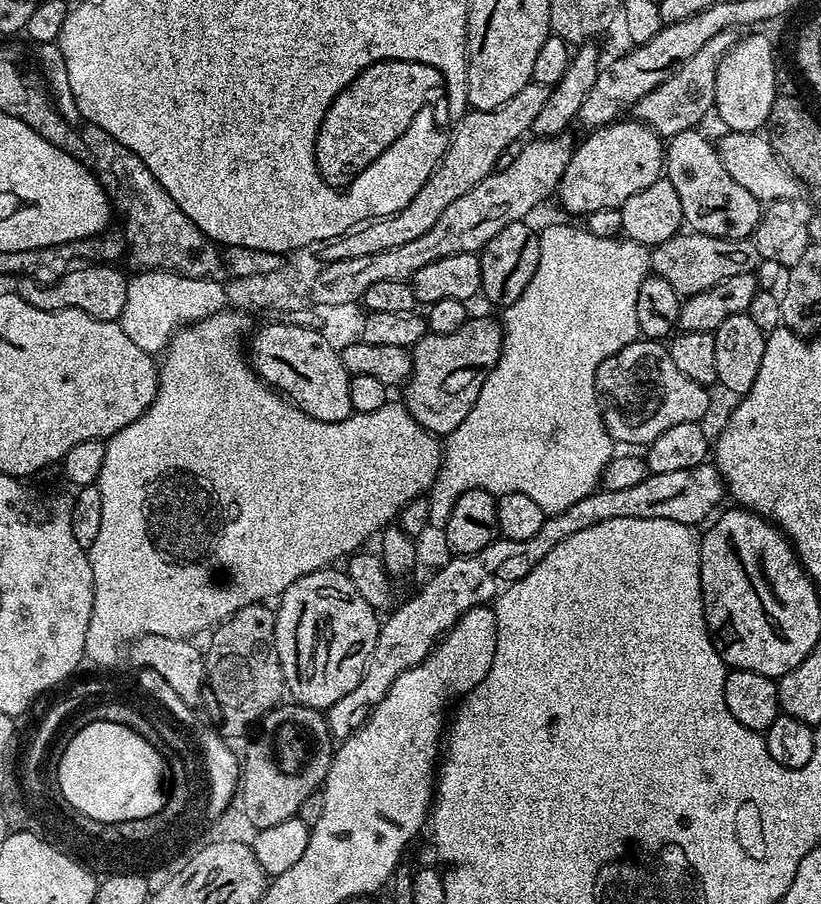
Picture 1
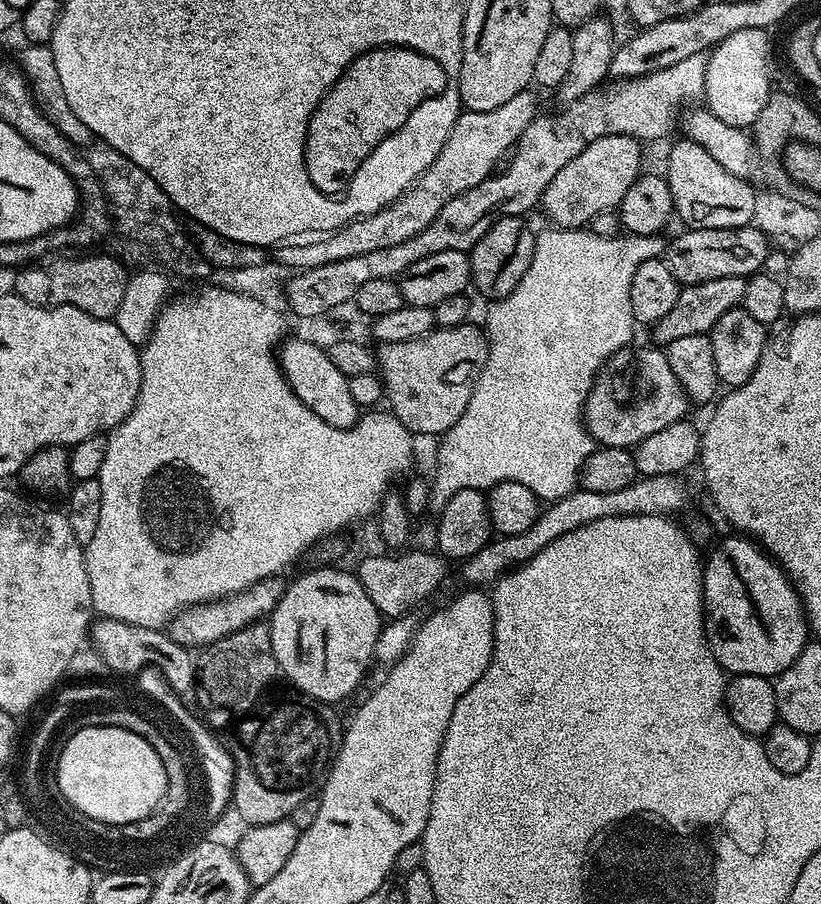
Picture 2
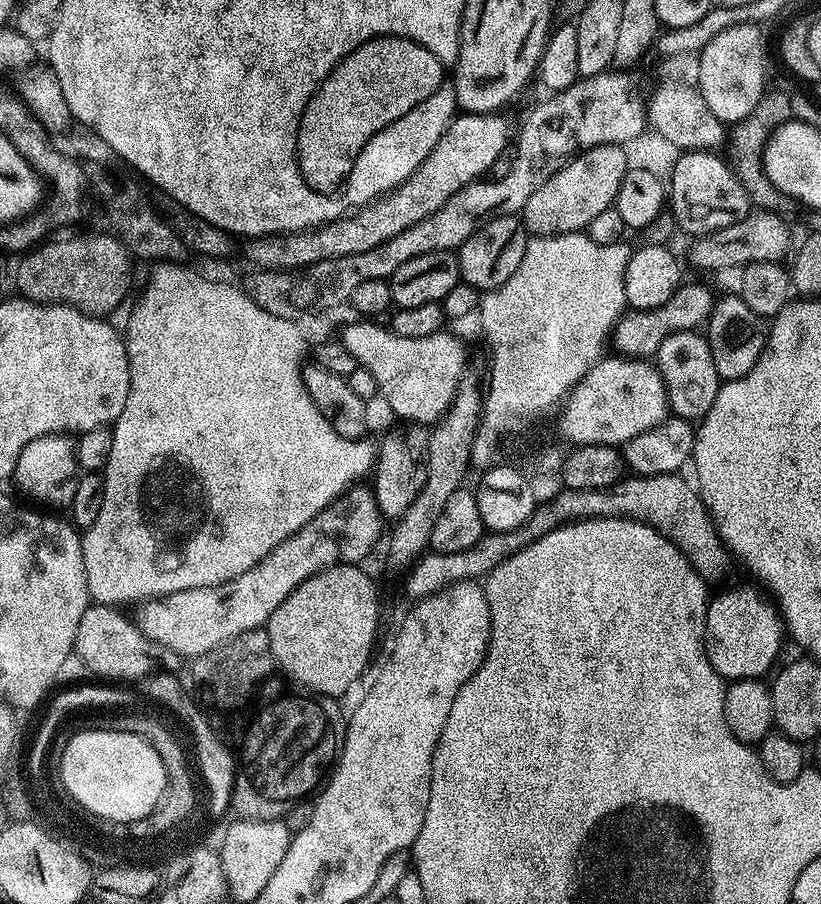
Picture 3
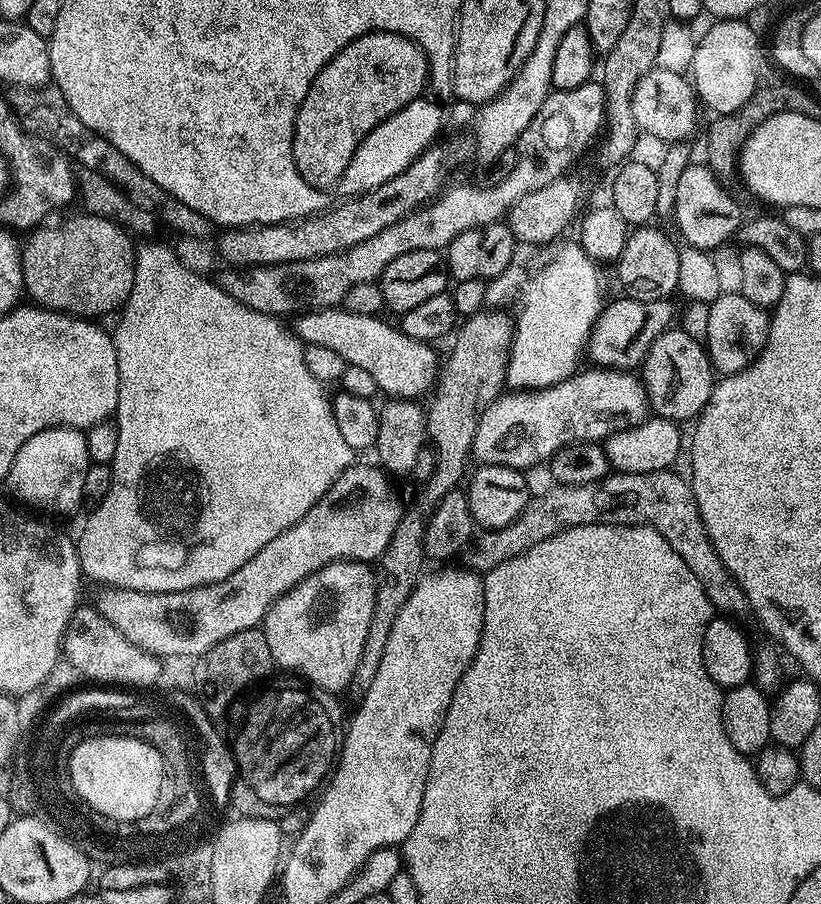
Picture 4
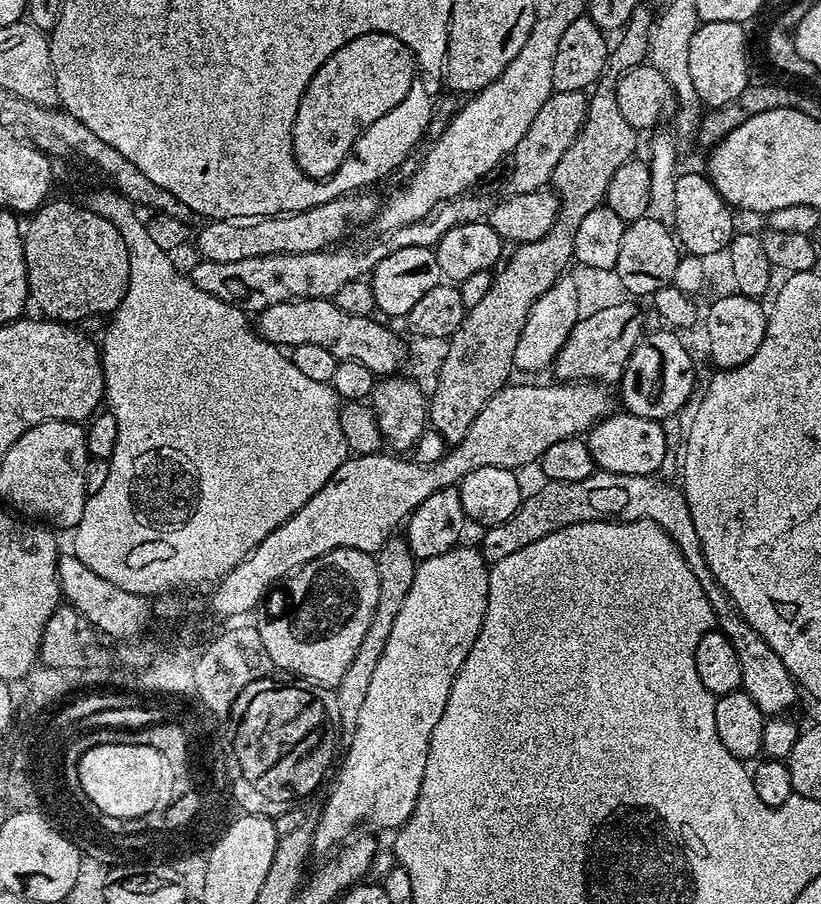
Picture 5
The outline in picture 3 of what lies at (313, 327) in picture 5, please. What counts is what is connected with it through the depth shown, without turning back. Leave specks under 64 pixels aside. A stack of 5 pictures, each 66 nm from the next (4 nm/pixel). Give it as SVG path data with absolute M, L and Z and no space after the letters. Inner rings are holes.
M368 318L357 319L357 324L348 324L344 333L338 336L340 343L354 354L359 367L370 370L374 374L374 382L378 382L378 396L388 403L388 408L396 416L409 420L412 424L428 424L435 426L440 423L450 410L456 392L465 379L464 367L468 364L468 348L449 330L441 330L434 334L426 334L426 338L402 338L402 334L394 334L391 327L380 325Z

